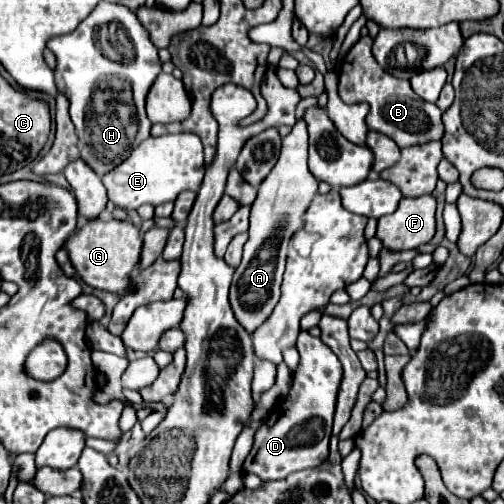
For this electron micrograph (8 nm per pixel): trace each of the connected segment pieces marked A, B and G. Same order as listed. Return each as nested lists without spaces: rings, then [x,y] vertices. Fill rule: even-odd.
[[[299,119],[293,125],[293,131],[283,139],[281,155],[273,171],[259,185],[259,195],[251,207],[251,227],[249,241],[245,243],[243,261],[233,273],[231,283],[231,309],[237,321],[253,335],[253,331],[273,313],[273,307],[281,295],[281,281],[287,259],[287,243],[291,235],[303,227],[303,213],[307,211],[313,195],[317,193],[317,179],[307,167],[307,127]]]
[[[369,35],[361,37],[343,59],[339,73],[339,97],[343,99],[343,103],[367,103],[371,107],[367,115],[369,129],[385,133],[399,147],[439,141],[443,137],[441,109],[435,103],[425,103],[423,99],[417,99],[407,79],[397,79],[389,75],[383,67],[379,67],[371,53],[371,45],[373,39]]]
[[[117,219],[87,221],[65,243],[69,259],[77,269],[77,275],[81,275],[87,285],[101,291],[113,291],[117,295],[127,293],[127,289],[135,291],[133,275],[139,271],[141,247],[143,247],[141,231],[131,221],[117,221]]]

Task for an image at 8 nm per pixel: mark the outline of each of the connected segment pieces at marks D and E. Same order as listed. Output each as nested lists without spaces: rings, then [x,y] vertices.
[[[307,331],[299,333],[297,349],[301,353],[301,363],[293,373],[293,383],[281,403],[281,413],[273,425],[263,423],[257,429],[255,445],[245,461],[245,471],[255,473],[263,481],[285,479],[293,471],[319,467],[329,455],[333,411],[341,385],[341,361],[319,337]]]
[[[177,133],[177,135],[161,135],[161,137],[149,137],[147,141],[141,143],[141,147],[135,147],[131,157],[125,159],[117,169],[107,173],[103,177],[103,185],[107,187],[109,201],[113,201],[121,209],[137,209],[143,203],[151,205],[161,205],[167,201],[175,201],[181,191],[199,191],[205,175],[205,165],[203,165],[203,145],[199,135],[195,133]]]

